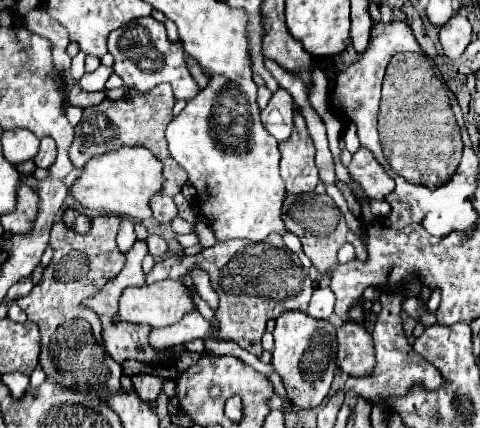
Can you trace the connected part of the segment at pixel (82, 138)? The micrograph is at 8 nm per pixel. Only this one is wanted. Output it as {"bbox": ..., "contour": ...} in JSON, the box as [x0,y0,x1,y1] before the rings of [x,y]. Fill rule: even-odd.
{"bbox":[71,84,187,196],"contour":[[[159,84],[147,92],[135,92],[135,88],[127,90],[127,96],[121,100],[103,100],[97,106],[89,106],[83,110],[81,122],[75,126],[75,140],[71,146],[71,160],[75,166],[87,164],[93,156],[107,154],[119,150],[121,146],[145,146],[159,158],[165,166],[165,196],[175,196],[181,192],[183,184],[187,184],[187,174],[183,168],[169,156],[165,128],[173,120],[171,108],[175,104],[173,88],[169,84]]]}

